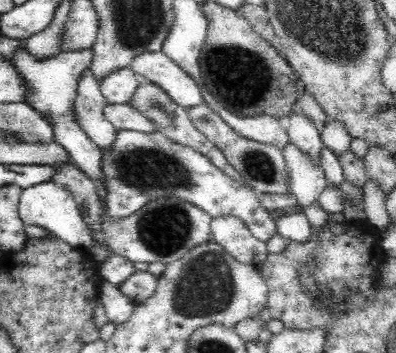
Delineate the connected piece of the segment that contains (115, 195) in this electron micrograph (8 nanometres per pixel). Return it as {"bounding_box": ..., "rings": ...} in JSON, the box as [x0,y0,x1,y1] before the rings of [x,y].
{"bounding_box":[100,131,276,243],"rings":[[[120,131],[117,142],[100,152],[107,185],[106,211],[113,221],[127,219],[153,199],[177,197],[201,207],[212,218],[217,215],[239,218],[260,242],[267,243],[276,234],[276,220],[263,208],[254,189],[227,176],[191,147],[173,142],[160,133],[149,139],[137,131]]]}

